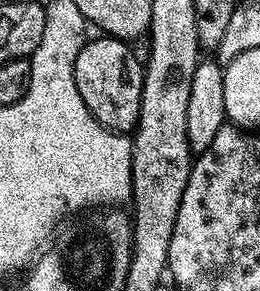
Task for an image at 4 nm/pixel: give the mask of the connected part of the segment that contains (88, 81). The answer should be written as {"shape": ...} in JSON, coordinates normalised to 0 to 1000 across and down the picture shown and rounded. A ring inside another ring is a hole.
{"shape":[[[388,117],[377,137],[315,148],[296,172],[288,227],[288,296],[304,309],[304,337],[350,378],[350,392],[385,426],[423,447],[496,460],[527,436],[535,364],[550,323],[550,220],[527,210],[500,155],[438,124]]]}

